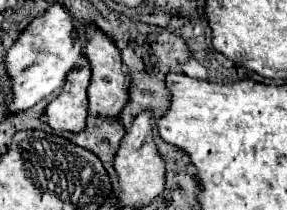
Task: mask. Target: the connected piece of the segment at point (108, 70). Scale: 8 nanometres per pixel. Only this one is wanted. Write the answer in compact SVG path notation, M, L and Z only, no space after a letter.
M87 27L87 35L89 35L89 41L85 43L85 55L89 55L89 65L91 65L91 71L93 71L91 85L87 89L89 107L97 115L105 115L107 119L117 119L121 115L123 107L129 103L129 91L125 89L125 83L127 83L125 65L121 61L119 49L109 41L109 37L101 29Z

